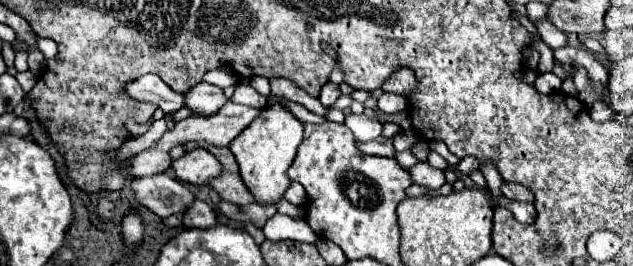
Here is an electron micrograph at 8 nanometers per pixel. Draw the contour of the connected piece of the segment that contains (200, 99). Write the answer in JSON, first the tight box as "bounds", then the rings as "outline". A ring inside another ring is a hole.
{"bounds":[185,83,227,115],"outline":[[[199,83],[185,93],[185,105],[193,107],[195,111],[199,111],[203,115],[217,113],[217,109],[221,109],[221,105],[225,105],[225,101],[227,101],[227,97],[223,95],[223,89],[209,85],[209,83]]]}

